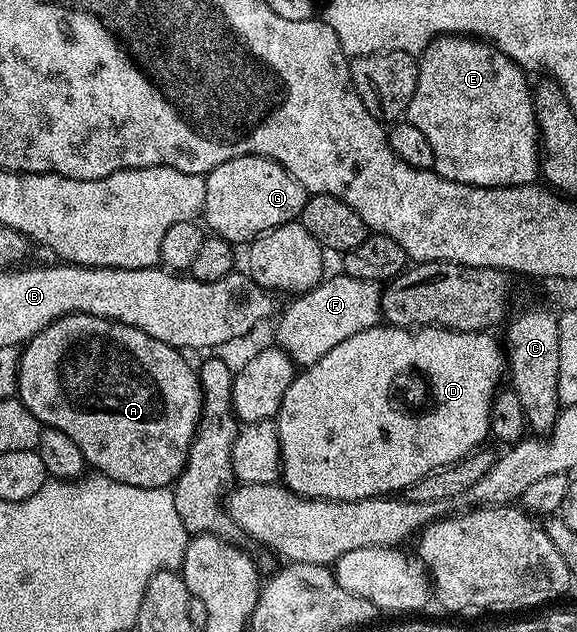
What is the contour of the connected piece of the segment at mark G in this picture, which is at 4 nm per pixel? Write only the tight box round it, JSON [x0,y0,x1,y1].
[202,155,310,245]

